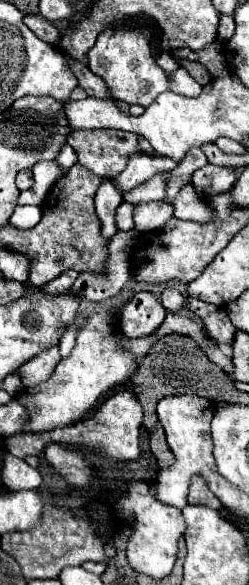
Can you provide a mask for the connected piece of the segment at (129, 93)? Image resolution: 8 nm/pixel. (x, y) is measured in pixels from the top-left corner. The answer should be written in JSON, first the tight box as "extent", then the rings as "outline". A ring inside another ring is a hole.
{"extent":[87,16,201,106],"outline":[[[129,16],[113,20],[103,32],[97,36],[95,46],[87,52],[87,66],[93,74],[103,78],[109,88],[113,100],[121,100],[127,104],[149,106],[161,92],[177,92],[181,96],[195,98],[201,94],[201,84],[197,84],[183,68],[179,68],[173,76],[167,76],[151,56],[149,40],[143,32],[143,24],[131,20]]]}

